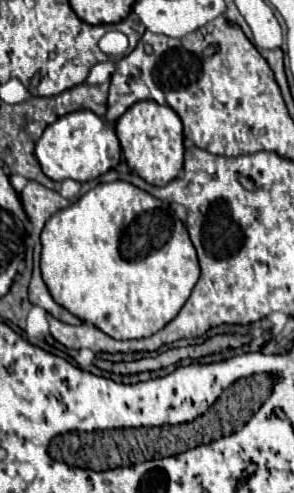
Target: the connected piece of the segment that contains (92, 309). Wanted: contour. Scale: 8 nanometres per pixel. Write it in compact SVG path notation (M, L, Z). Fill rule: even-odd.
M126 181L100 183L46 221L42 229L40 269L58 305L114 339L144 339L158 333L178 315L200 273L186 225L174 215L170 205Z

